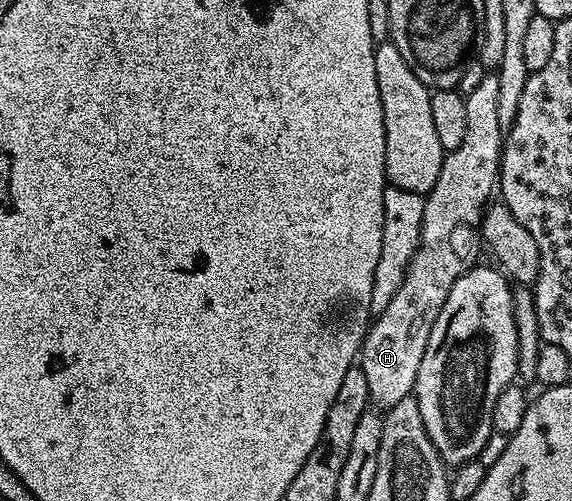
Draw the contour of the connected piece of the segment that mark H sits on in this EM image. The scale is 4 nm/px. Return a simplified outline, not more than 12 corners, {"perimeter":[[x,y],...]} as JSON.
{"perimeter":[[499,78],[424,197],[421,240],[361,343],[381,410],[414,395],[431,326],[483,252],[501,174]]}

